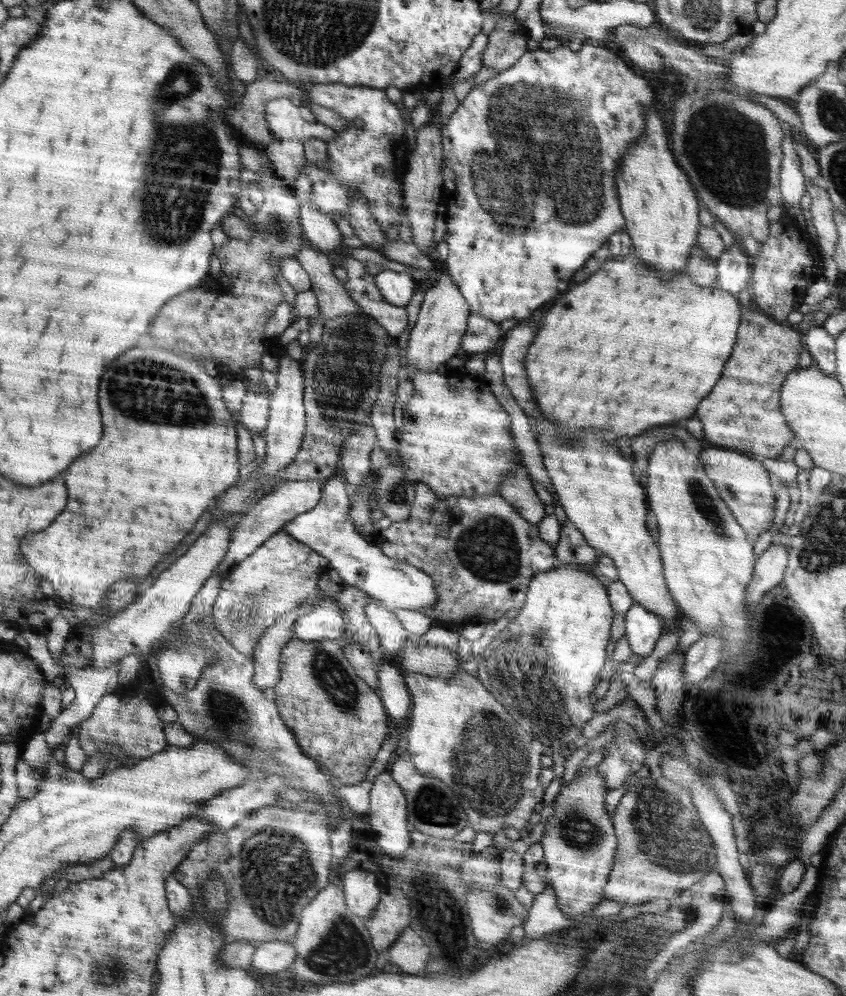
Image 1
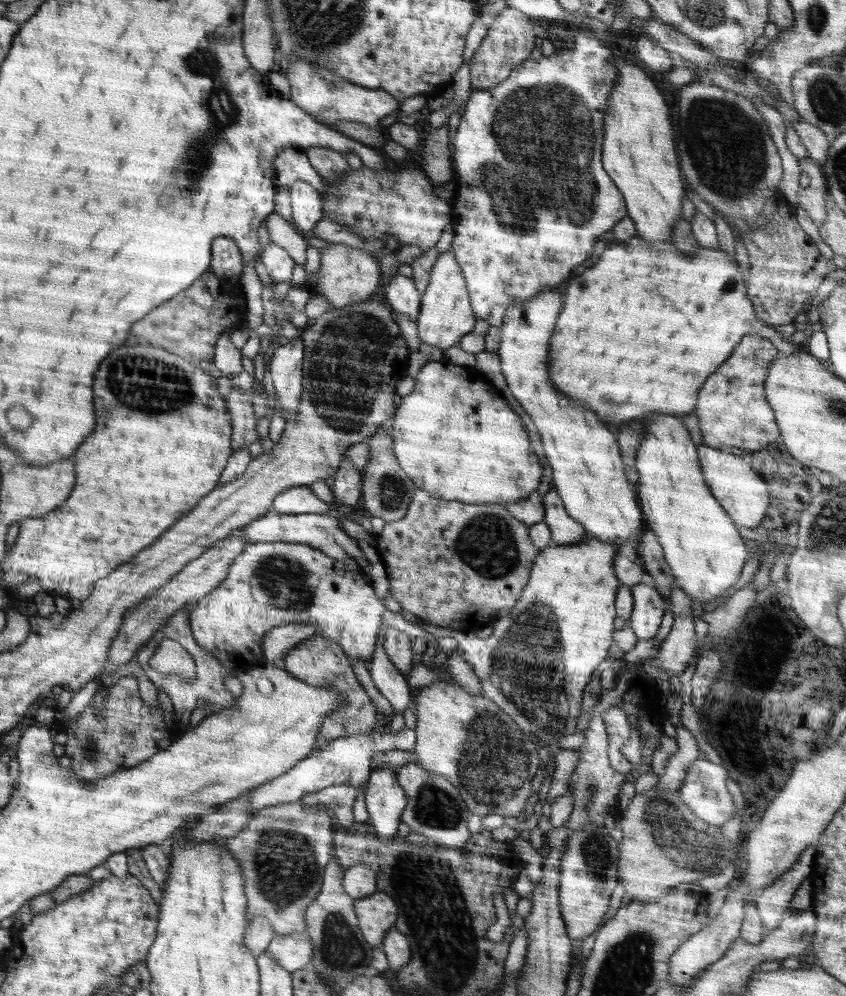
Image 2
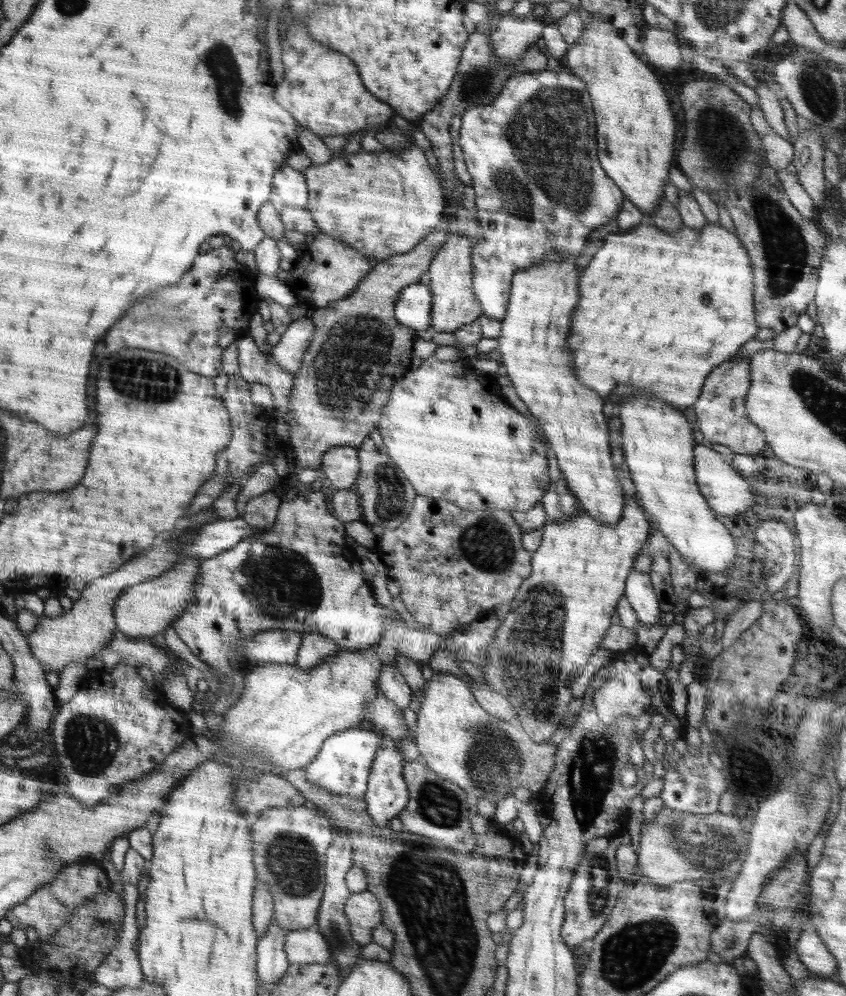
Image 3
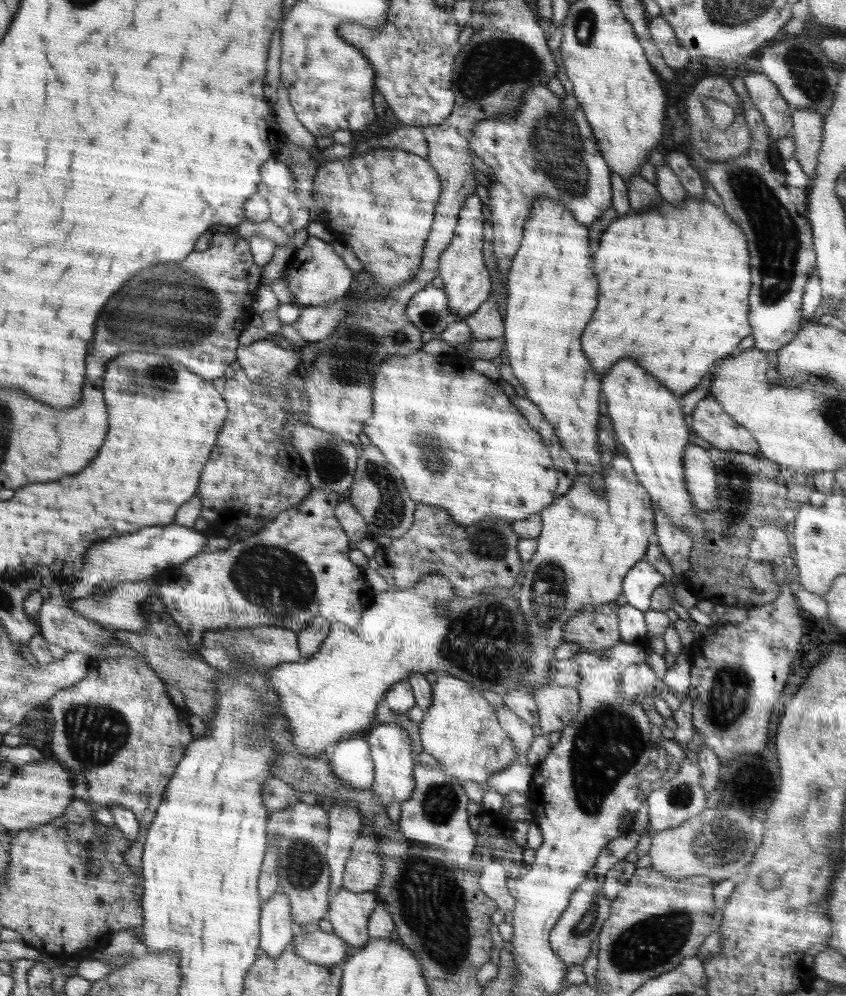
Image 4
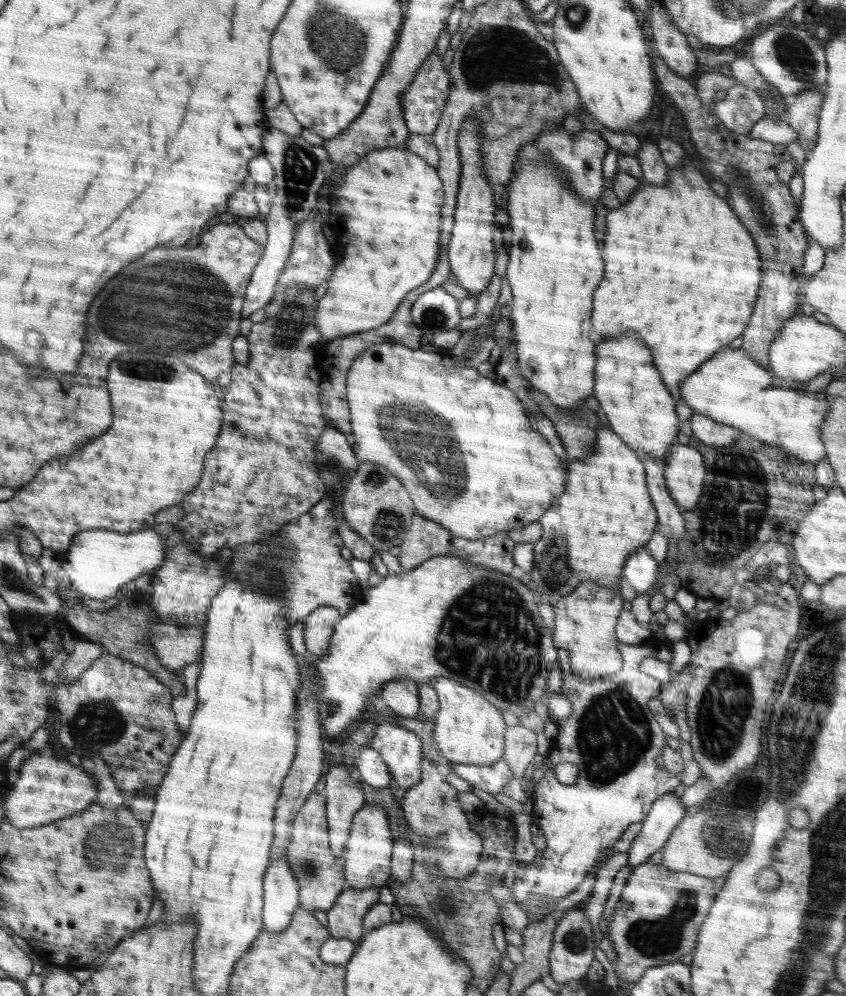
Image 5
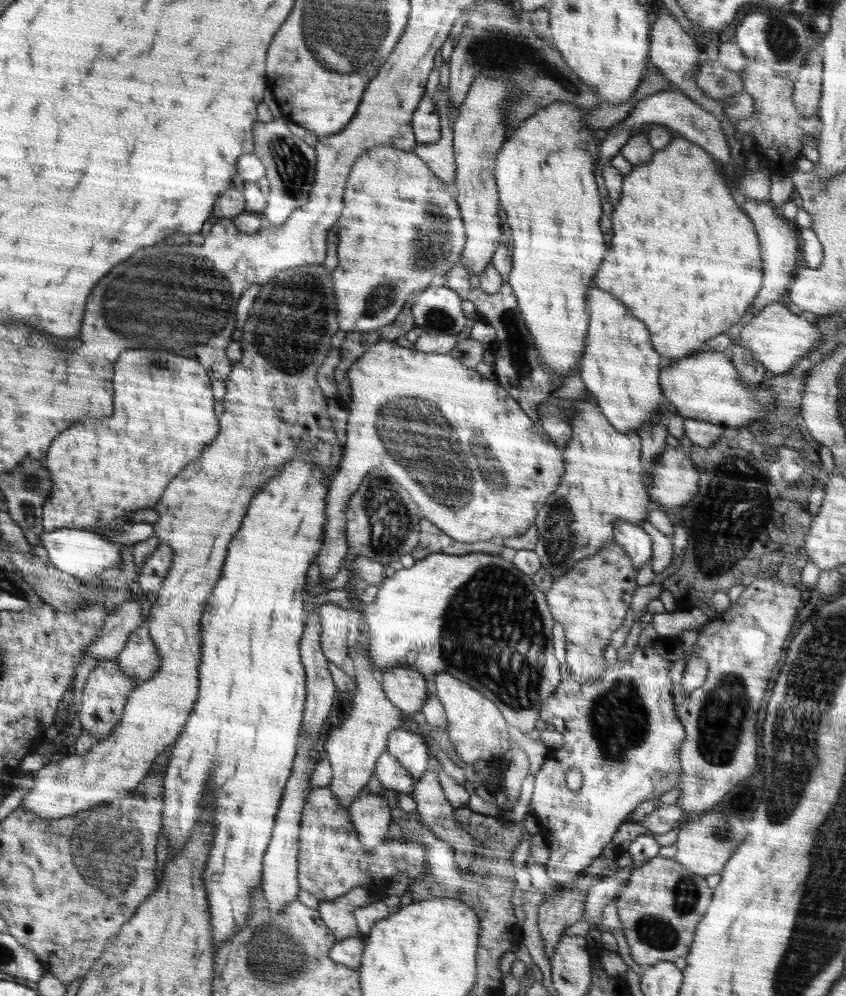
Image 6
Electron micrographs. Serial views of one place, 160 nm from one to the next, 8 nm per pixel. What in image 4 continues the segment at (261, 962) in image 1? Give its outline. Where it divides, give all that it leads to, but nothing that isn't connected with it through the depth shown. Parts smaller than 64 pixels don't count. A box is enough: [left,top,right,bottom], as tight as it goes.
[292,927,350,966]

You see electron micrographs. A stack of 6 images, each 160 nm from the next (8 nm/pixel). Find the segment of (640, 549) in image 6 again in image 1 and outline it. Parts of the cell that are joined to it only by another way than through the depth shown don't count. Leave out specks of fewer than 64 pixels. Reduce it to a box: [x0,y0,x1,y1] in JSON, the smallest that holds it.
[623,603,665,658]

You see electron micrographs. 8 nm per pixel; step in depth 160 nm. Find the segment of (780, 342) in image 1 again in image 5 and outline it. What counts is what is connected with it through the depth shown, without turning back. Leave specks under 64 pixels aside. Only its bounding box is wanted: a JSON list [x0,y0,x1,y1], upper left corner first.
[689,413,741,447]

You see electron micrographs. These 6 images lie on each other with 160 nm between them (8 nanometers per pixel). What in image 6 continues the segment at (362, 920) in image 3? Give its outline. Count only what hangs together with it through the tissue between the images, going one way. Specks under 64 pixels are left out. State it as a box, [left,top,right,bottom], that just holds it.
[317,888,374,941]

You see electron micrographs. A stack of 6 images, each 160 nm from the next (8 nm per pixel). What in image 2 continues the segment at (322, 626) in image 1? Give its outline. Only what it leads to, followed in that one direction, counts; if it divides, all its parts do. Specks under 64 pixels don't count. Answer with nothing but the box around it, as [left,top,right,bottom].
[262,622,319,664]

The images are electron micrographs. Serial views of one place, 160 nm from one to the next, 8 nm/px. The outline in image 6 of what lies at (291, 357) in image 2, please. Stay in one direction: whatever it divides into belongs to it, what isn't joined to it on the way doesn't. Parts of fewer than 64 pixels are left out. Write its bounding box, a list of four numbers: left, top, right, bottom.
[332,145,466,332]

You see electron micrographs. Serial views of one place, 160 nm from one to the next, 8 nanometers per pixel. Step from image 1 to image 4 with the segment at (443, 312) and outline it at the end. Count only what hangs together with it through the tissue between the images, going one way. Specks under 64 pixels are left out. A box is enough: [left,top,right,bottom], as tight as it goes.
[438,193,492,320]

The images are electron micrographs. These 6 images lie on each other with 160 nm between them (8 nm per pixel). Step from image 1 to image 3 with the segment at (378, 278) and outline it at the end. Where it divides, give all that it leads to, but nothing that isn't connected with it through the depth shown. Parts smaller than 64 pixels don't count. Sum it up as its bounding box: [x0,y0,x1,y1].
[395,282,432,331]

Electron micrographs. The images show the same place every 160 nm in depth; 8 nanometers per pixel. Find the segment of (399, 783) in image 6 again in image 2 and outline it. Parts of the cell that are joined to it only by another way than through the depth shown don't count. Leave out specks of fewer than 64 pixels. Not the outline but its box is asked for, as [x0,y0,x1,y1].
[248,727,415,822]

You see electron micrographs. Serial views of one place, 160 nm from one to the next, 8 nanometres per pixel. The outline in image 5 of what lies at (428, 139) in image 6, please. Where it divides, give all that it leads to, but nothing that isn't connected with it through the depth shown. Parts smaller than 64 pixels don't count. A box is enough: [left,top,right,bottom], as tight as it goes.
[400,50,451,135]

